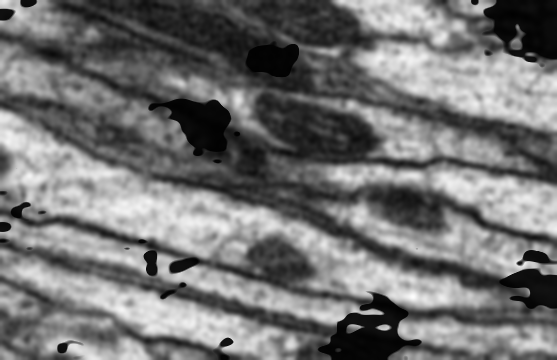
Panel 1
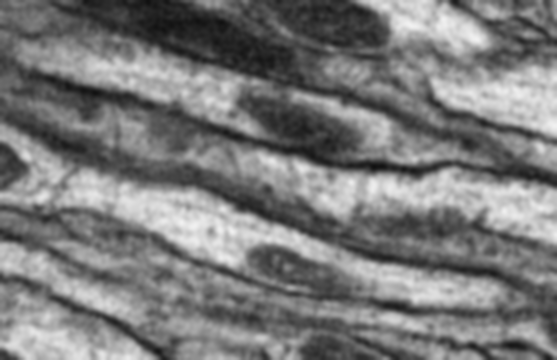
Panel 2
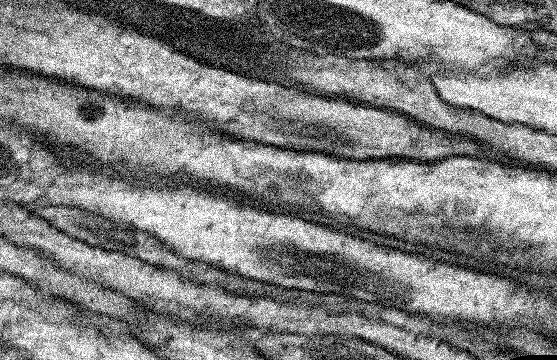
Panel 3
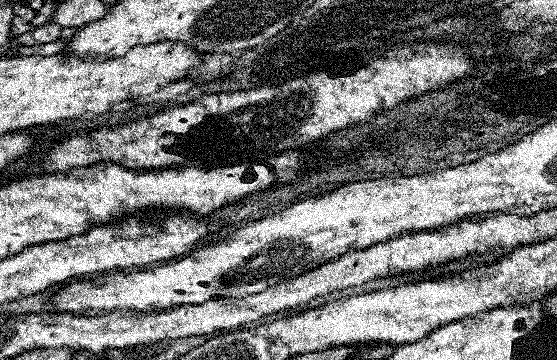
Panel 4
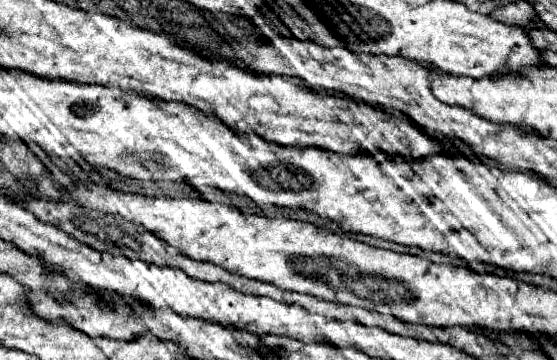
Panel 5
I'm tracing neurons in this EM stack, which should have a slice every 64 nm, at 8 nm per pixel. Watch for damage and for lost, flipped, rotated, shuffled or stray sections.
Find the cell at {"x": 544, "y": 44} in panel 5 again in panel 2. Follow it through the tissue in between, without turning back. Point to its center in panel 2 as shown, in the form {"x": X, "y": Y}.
{"x": 530, "y": 33}

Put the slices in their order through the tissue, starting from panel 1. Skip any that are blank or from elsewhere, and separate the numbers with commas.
1, 4, 2, 3, 5

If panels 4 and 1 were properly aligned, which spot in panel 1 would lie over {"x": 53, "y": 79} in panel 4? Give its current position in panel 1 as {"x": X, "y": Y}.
{"x": 501, "y": 76}

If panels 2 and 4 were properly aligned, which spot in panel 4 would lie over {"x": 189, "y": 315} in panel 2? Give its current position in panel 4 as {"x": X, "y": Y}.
{"x": 364, "y": 310}

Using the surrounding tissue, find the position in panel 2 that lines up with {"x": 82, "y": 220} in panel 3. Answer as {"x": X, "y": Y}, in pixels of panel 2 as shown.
{"x": 95, "y": 224}

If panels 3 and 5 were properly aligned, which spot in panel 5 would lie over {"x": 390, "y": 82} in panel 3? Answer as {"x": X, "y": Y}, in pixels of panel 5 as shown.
{"x": 388, "y": 78}

